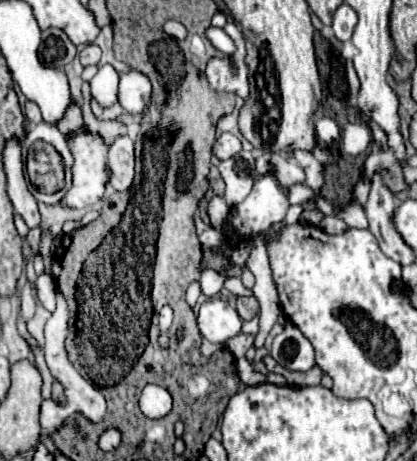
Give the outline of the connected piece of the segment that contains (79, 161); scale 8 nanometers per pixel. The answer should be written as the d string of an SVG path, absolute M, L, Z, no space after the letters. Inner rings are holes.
M82 126L76 134L66 136L66 142L68 142L68 148L70 148L72 156L74 156L72 186L68 188L64 198L60 200L60 206L64 206L64 208L86 208L86 206L92 206L98 200L102 200L106 182L110 180L110 168L108 168L108 160L106 160L108 146L104 144L104 140L98 134L88 132L86 126Z

